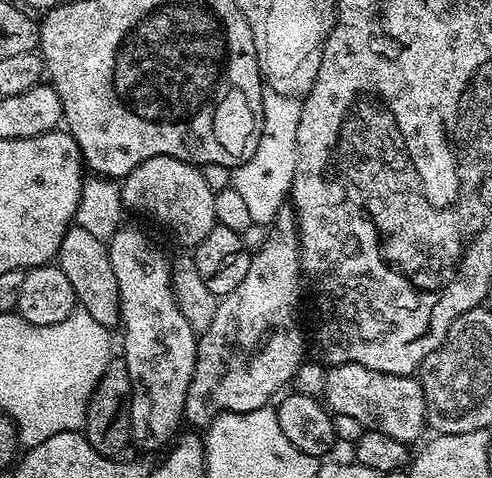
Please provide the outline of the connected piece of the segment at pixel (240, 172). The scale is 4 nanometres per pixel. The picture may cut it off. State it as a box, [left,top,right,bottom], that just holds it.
[232,89,301,224]

